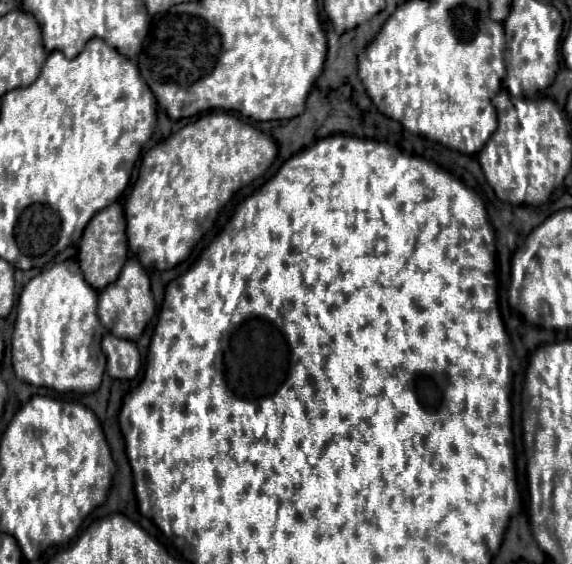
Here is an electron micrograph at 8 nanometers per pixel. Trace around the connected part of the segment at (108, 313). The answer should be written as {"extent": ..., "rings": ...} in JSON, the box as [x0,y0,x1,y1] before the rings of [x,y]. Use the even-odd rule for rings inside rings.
{"extent":[97,259,155,341],"rings":[[[129,259],[125,263],[119,279],[113,281],[109,287],[105,287],[105,291],[99,293],[99,309],[97,309],[97,315],[99,315],[101,323],[113,335],[135,341],[143,333],[145,325],[151,321],[153,313],[155,313],[155,301],[153,301],[153,295],[151,295],[149,277],[147,277],[145,269],[141,267],[141,263],[137,259]]]}

